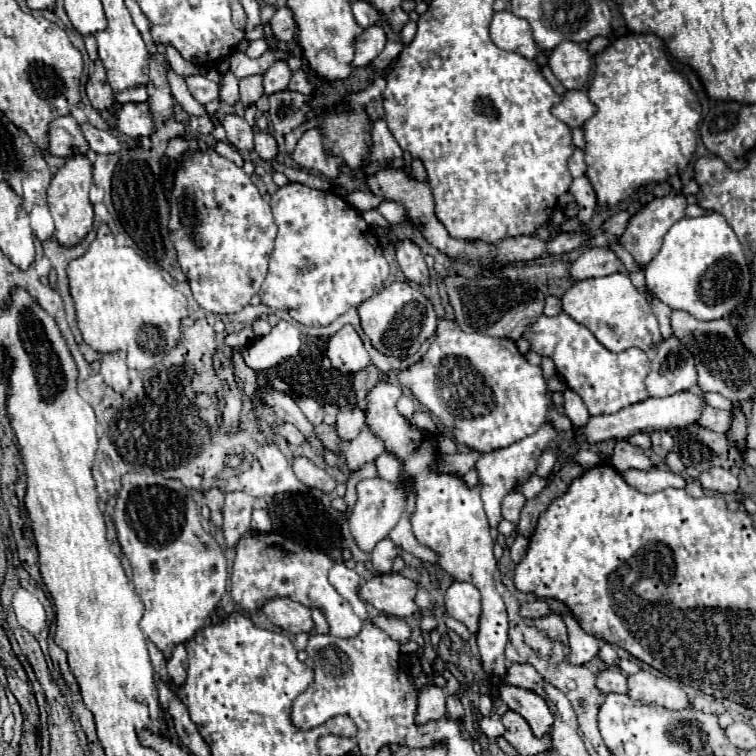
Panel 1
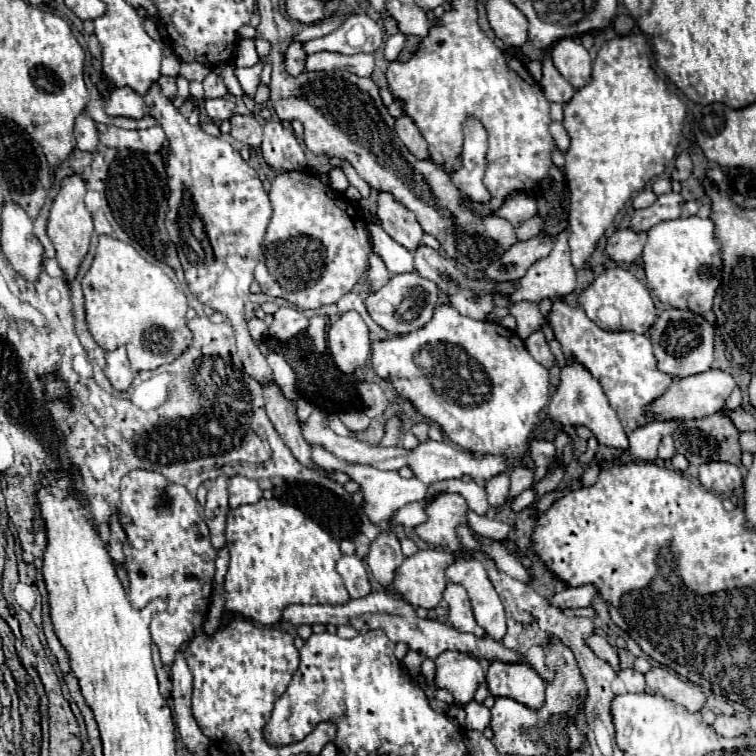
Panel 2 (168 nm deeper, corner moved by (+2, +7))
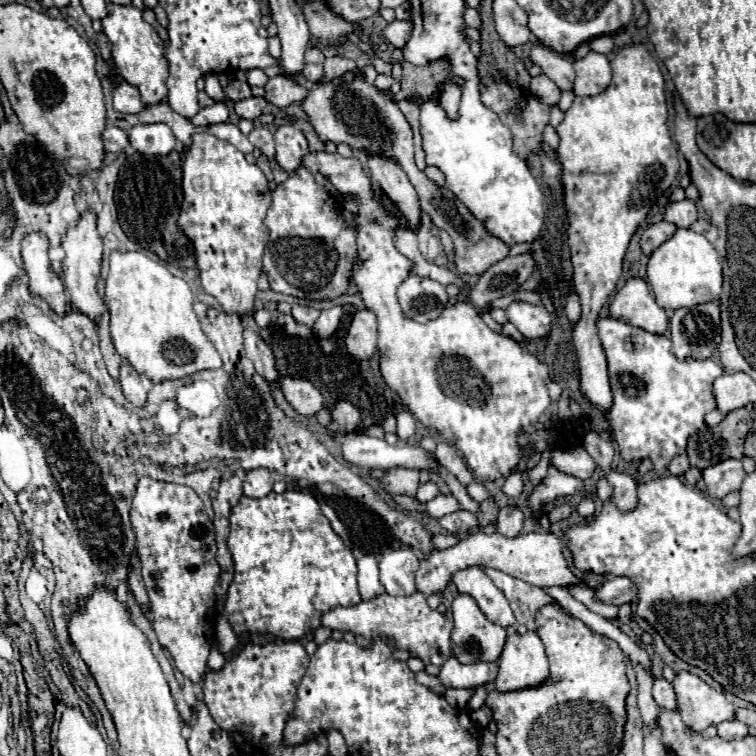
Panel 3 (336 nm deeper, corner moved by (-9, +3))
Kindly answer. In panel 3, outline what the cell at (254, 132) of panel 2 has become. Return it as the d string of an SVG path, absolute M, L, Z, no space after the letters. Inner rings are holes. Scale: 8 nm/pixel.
M256 125L256 127L252 129L252 133L248 135L248 139L250 139L250 143L252 143L256 149L262 151L262 155L266 155L268 159L274 157L274 135L272 135L266 127Z

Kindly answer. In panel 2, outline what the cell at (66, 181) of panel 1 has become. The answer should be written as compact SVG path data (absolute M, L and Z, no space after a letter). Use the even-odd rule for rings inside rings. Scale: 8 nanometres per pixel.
M73 173L73 175L63 177L63 181L59 185L59 193L53 199L49 221L47 221L47 235L55 245L57 261L61 265L67 281L71 281L77 275L77 267L89 249L89 237L93 233L93 219L83 203L85 193L87 193L87 187L85 187L81 173Z

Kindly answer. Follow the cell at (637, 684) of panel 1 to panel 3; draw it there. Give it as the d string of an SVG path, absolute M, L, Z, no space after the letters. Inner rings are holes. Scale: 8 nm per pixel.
M680 671L672 685L678 695L678 711L686 727L692 731L702 733L708 725L718 725L722 721L734 719L734 705L724 697L722 691L712 689L700 677L688 671Z

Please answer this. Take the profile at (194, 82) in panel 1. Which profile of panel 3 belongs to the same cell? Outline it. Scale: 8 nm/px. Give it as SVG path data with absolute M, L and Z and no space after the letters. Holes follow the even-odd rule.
M234 79L234 81L230 81L230 85L224 89L224 95L226 95L226 99L230 99L230 101L240 101L240 99L248 99L248 97L252 97L252 93L250 93L250 85L248 83L244 83L244 81L238 81L238 79Z

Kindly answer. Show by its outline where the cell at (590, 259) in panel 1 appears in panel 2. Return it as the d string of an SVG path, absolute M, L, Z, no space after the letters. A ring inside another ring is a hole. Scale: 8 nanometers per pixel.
M631 229L615 231L607 239L605 253L615 263L631 263L631 261L637 261L641 257L645 239L647 239L645 233L635 233Z

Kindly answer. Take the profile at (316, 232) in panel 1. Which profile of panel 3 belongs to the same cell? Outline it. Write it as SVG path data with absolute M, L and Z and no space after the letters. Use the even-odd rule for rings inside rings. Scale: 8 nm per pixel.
M298 167L294 175L290 175L272 191L272 205L266 215L266 225L270 229L266 253L274 263L274 271L266 273L274 291L300 299L334 299L346 293L350 285L350 271L356 263L356 229L350 223L338 219L336 201L316 183L314 175L306 167Z

